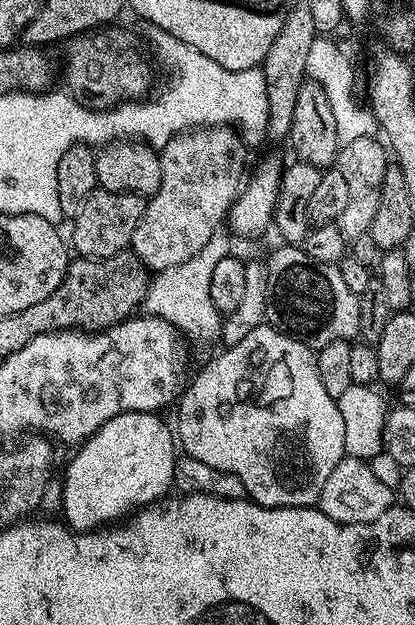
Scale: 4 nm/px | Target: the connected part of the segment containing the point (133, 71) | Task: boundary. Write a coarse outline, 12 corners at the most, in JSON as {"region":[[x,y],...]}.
{"region":[[128,29],[67,42],[64,81],[111,111],[149,96],[152,65]]}

